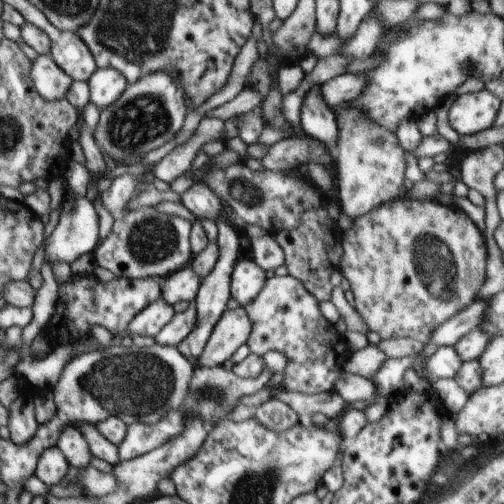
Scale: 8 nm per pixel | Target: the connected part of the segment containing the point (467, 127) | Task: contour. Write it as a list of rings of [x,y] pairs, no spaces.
[[[484,88],[475,93],[462,93],[449,109],[449,122],[459,135],[489,131],[495,124],[501,100]]]

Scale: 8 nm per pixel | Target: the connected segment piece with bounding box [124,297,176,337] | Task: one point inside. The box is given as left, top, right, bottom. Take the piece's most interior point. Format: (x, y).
(149, 322)

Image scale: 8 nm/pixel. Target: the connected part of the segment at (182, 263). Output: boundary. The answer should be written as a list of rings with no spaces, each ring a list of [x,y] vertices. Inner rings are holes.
[[[143,206],[129,210],[123,218],[114,221],[108,237],[100,241],[99,245],[93,250],[94,263],[112,271],[116,277],[128,277],[129,279],[153,277],[161,281],[173,272],[190,265],[194,257],[189,239],[192,227],[193,224],[189,220],[158,212],[156,206]]]

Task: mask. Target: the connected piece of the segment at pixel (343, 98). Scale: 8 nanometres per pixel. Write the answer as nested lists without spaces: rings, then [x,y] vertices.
[[[363,72],[357,73],[344,73],[339,75],[325,83],[322,83],[320,88],[326,101],[326,104],[335,112],[336,118],[337,116],[337,108],[344,103],[350,103],[356,97],[359,97],[363,92],[364,89],[367,87],[368,81],[366,80],[366,76],[364,76]]]

